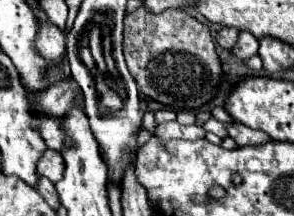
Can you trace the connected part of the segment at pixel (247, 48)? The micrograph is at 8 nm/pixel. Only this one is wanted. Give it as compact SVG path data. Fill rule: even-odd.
M239 31L239 39L233 47L233 55L247 61L249 57L257 55L257 49L259 49L257 37L253 37L253 33L249 33L249 31Z

